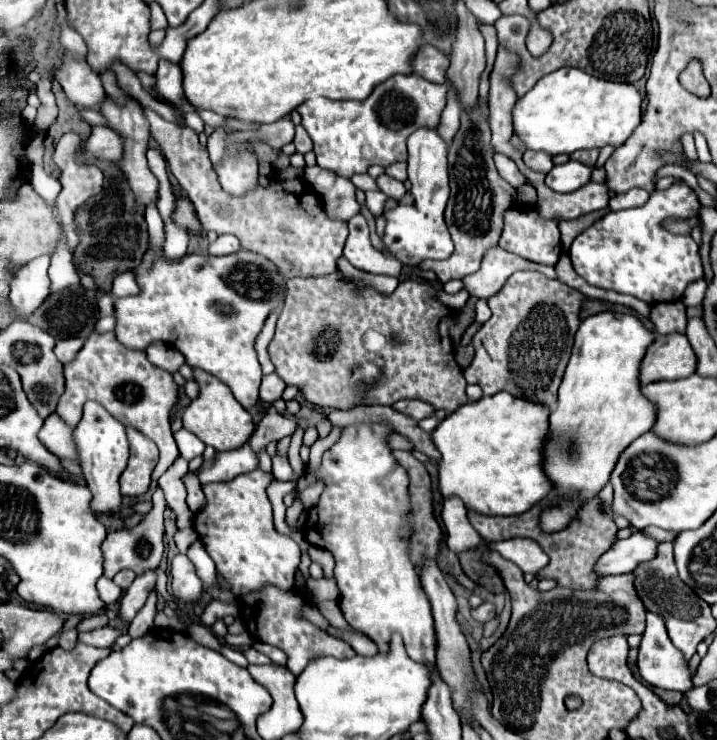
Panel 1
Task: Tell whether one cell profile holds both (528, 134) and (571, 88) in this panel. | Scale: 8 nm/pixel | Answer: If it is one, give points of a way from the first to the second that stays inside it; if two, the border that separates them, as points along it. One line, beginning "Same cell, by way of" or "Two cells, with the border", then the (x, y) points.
Same cell, by way of (551, 107)

